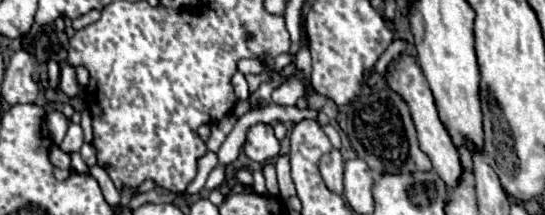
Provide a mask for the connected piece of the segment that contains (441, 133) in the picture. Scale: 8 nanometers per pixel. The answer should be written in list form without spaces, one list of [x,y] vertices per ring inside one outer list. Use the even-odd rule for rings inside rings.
[[[401,56],[399,60],[395,60],[395,62],[389,64],[389,86],[397,94],[401,94],[405,98],[405,102],[409,104],[411,116],[413,116],[413,122],[415,122],[415,128],[417,128],[417,134],[419,134],[419,146],[421,146],[421,150],[429,156],[429,160],[433,164],[433,170],[445,180],[447,188],[453,190],[459,184],[465,168],[461,164],[461,156],[459,156],[457,146],[453,144],[447,128],[443,126],[443,122],[439,118],[439,112],[437,112],[431,88],[427,86],[423,72],[419,70],[419,66],[415,64],[413,58]]]

